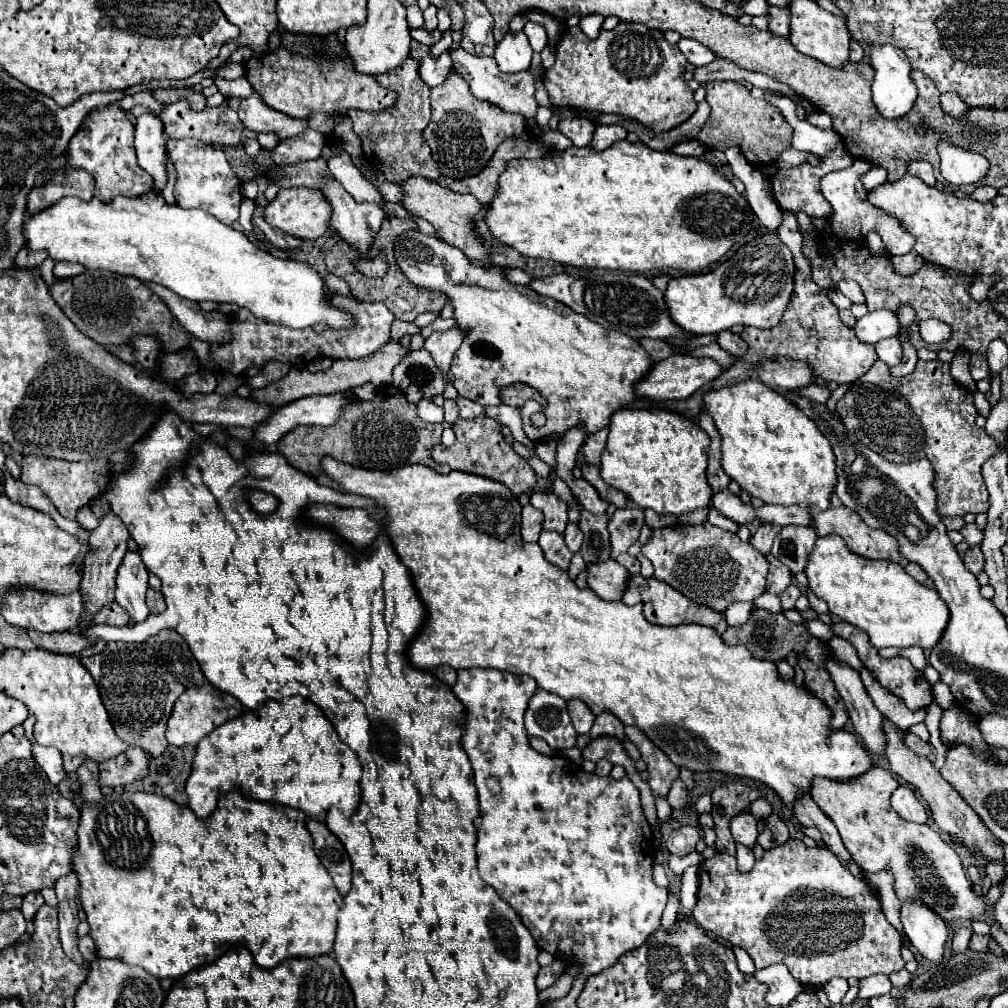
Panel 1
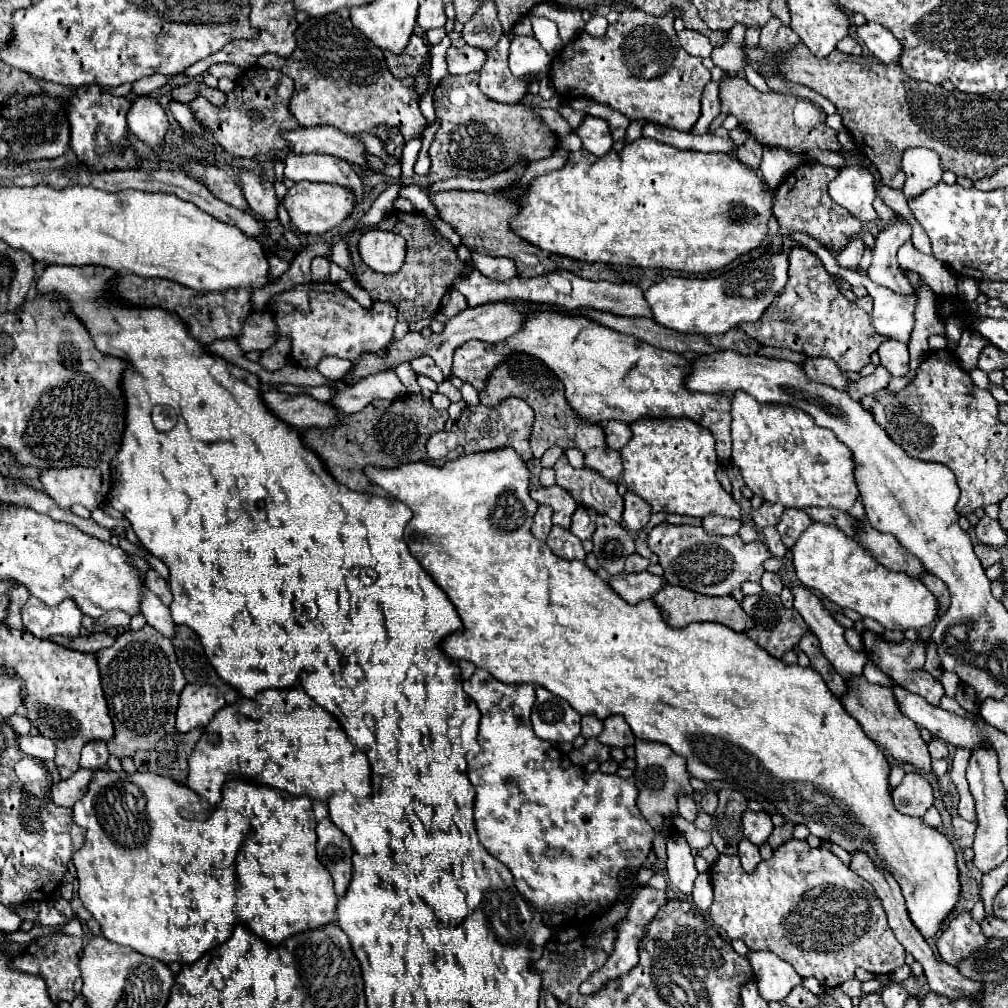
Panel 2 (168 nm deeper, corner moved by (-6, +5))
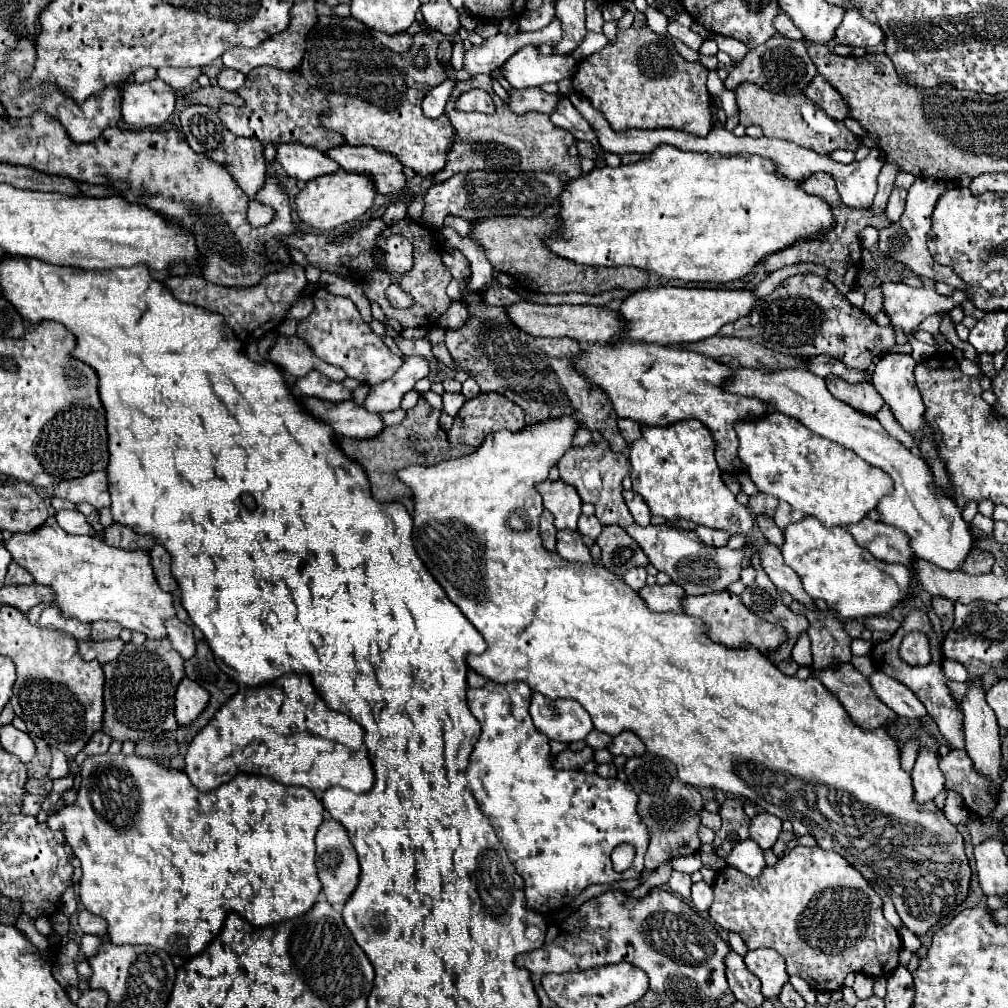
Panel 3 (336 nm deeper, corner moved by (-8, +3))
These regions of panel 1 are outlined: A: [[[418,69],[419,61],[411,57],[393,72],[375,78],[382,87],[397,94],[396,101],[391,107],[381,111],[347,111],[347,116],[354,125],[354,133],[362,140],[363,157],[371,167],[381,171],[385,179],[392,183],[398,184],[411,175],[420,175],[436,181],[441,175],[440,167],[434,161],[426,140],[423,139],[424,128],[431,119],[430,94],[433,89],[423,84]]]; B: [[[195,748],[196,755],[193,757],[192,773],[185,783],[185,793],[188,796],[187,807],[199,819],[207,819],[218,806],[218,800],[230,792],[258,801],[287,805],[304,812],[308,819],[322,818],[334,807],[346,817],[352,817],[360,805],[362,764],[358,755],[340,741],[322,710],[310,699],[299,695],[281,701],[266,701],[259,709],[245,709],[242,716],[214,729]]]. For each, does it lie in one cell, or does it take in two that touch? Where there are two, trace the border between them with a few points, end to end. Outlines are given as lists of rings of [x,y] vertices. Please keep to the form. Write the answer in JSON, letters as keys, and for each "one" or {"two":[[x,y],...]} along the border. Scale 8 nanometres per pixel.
{"A":"one","B":"one"}

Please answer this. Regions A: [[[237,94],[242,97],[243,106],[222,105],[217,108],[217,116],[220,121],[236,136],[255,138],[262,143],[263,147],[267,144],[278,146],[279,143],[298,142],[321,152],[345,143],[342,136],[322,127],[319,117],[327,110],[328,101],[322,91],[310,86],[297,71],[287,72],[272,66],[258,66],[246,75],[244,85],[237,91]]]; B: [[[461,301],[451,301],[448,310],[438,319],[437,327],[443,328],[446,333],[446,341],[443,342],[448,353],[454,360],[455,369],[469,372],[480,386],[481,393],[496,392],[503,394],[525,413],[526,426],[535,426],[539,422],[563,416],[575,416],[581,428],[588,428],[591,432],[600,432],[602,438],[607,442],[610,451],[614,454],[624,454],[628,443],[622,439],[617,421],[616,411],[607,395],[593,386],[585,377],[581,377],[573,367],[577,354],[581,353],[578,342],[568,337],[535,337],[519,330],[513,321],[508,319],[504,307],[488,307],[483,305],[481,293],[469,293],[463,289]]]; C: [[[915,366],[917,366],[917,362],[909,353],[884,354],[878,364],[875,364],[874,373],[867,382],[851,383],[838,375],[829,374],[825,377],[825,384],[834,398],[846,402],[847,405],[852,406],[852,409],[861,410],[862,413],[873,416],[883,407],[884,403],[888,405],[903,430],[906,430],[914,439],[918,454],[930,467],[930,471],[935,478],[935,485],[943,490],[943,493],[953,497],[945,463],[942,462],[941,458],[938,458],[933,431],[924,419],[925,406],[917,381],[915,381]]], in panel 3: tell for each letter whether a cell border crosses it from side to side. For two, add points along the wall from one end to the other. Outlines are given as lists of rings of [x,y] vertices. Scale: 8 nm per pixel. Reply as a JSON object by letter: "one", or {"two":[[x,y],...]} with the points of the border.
{"A":"one","B":{"two":[[461,300],[467,307],[469,316],[460,327],[446,331]]},"C":{"two":[[869,378],[870,383],[884,402]]}}

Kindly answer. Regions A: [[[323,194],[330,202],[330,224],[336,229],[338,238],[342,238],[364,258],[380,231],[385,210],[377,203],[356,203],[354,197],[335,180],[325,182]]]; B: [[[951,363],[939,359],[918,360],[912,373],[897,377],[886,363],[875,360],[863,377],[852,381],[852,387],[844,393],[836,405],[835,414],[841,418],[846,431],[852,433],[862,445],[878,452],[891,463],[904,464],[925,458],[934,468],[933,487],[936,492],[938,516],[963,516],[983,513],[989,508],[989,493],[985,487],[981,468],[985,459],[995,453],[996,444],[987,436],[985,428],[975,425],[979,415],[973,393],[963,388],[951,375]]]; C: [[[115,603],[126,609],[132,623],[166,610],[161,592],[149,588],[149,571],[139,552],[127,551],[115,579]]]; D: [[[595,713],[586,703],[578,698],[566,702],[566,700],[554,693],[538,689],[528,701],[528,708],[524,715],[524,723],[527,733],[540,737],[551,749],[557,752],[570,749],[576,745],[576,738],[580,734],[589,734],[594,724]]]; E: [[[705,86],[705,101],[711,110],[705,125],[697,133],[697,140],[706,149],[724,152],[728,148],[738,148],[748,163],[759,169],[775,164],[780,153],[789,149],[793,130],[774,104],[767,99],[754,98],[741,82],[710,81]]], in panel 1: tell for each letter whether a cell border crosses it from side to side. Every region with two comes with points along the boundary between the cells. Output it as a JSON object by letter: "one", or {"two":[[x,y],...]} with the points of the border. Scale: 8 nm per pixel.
{"A":"one","B":"one","C":{"two":[[148,587],[144,599],[146,608],[151,614]]},"D":{"two":[[567,702],[566,708],[569,719],[575,730],[579,733]]},"E":"one"}

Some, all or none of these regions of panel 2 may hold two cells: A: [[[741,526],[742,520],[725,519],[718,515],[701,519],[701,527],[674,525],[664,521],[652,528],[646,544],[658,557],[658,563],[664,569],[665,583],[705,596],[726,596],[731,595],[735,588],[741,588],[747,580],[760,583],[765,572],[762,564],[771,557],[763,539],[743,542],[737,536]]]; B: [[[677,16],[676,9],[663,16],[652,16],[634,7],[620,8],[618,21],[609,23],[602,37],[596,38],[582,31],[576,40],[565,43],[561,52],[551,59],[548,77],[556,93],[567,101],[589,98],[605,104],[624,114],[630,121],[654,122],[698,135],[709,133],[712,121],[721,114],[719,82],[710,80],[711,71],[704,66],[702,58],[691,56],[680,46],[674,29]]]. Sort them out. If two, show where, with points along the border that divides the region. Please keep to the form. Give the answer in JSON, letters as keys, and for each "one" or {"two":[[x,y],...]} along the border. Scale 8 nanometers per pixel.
{"A":{"two":[[701,526],[709,533],[715,535],[736,535]]},"B":{"two":[[710,80],[701,92],[700,113],[691,127],[692,130]]}}

